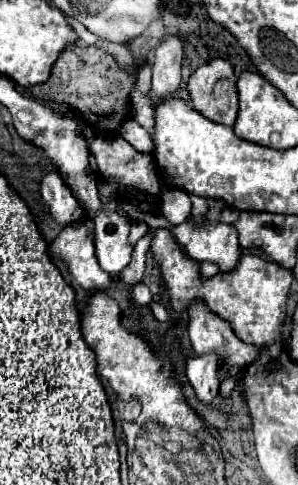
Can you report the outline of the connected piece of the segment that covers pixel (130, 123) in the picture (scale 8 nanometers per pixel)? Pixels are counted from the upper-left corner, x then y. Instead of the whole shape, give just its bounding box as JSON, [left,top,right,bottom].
[120,118,154,154]

